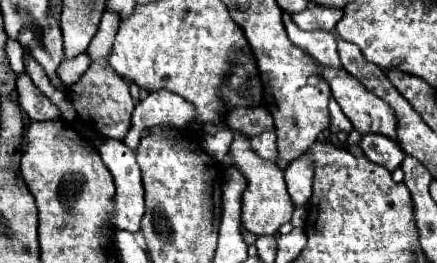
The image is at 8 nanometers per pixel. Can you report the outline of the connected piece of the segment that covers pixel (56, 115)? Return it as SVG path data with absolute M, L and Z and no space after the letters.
M20 73L16 77L16 91L18 91L18 103L22 111L32 121L62 119L62 111L58 111L58 107L54 107L54 103L50 103L50 99L46 99L42 91L34 87L34 83L30 83L30 77L26 73Z

